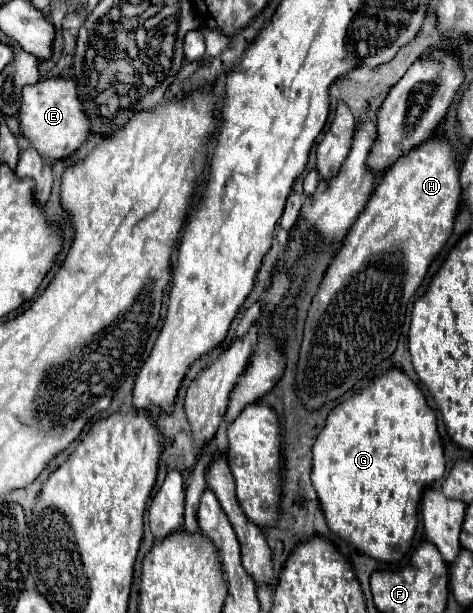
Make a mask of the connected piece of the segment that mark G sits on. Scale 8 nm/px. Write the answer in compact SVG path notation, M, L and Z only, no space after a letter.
M399 368L387 370L361 394L341 402L329 414L325 428L313 446L311 482L319 496L327 526L359 552L379 562L395 564L407 554L417 528L417 506L421 496L425 488L429 488L443 474L445 458L435 412L429 408L421 388Z

